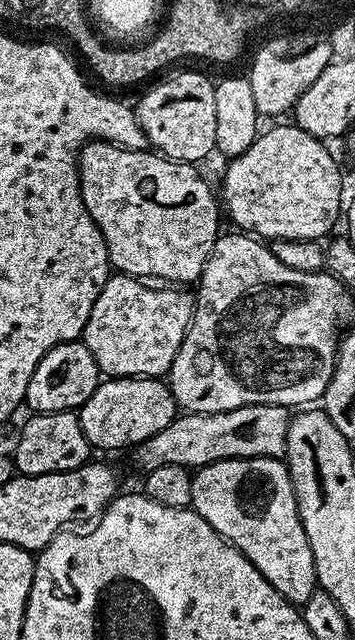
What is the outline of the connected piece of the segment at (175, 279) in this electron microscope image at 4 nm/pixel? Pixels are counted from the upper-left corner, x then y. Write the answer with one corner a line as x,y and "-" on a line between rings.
94,138
77,156
77,176
81,178
81,196
87,213
95,221
109,250
109,262
120,274
136,275
149,281
168,281
173,285
196,284
201,270
213,252
217,231
219,199
213,196
209,183
192,163
179,163
152,150
132,151
117,143

